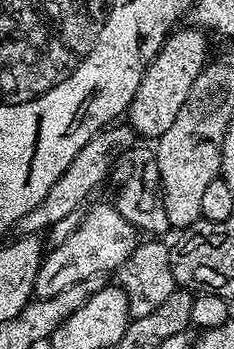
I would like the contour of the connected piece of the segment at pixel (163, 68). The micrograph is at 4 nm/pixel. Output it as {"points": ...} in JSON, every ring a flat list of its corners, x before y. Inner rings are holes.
{"points":[[177,27,166,37,163,46,160,47,160,53,148,64,148,71,144,73,132,99,132,105,128,107,126,116,137,137,159,138,166,134,166,130,170,130,174,118,178,118,178,110,182,110,182,102,186,102,190,94,190,86,194,86,194,78,198,78,204,65,209,63,207,40,209,37,199,27,184,27]]}

